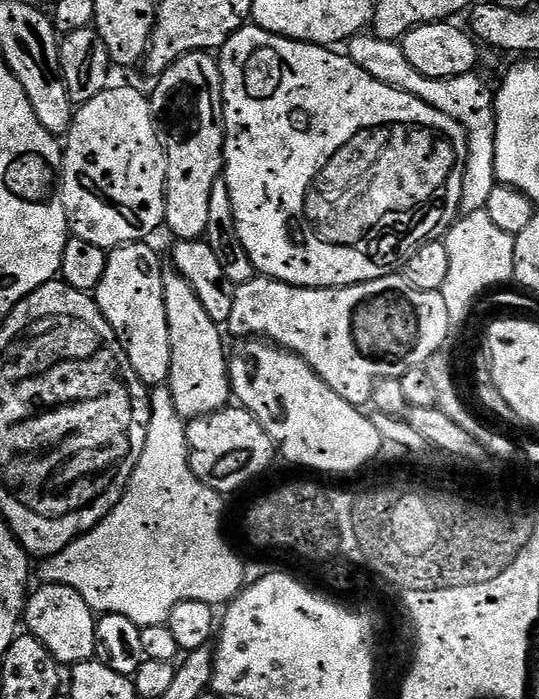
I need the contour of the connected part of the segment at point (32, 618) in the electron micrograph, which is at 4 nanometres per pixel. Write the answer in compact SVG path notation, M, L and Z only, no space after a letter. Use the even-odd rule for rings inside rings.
M40 584L29 595L27 604L24 605L23 623L28 624L27 631L50 654L54 654L56 661L62 666L75 666L93 659L97 655L96 646L96 622L97 613L78 594L78 590L70 590L70 586L58 586L57 584Z

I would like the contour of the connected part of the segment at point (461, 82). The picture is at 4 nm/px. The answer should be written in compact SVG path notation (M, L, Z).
M375 34L353 36L351 40L347 41L346 54L358 66L362 66L362 70L366 70L366 74L378 78L378 82L382 82L391 88L402 90L406 94L410 94L414 98L434 106L434 110L446 114L454 122L458 122L462 126L462 130L468 137L468 165L466 166L466 174L462 185L464 189L462 204L463 207L477 208L477 210L483 209L484 204L490 198L490 190L496 187L498 181L494 170L494 154L496 153L496 105L494 103L494 92L491 87L488 89L487 82L480 77L480 74L451 76L445 80L442 78L426 78L426 74L418 74L418 70L414 70L414 66L410 66L410 62L406 62L404 49L397 41L379 40Z

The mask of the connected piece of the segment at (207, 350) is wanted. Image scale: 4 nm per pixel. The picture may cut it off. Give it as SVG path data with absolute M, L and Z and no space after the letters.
M175 270L165 271L162 278L166 322L170 326L172 361L167 388L172 391L174 406L185 421L191 422L211 416L229 407L232 384L228 380L229 357L224 356L224 340L220 337L221 325L206 314L206 309L194 294L190 282Z

